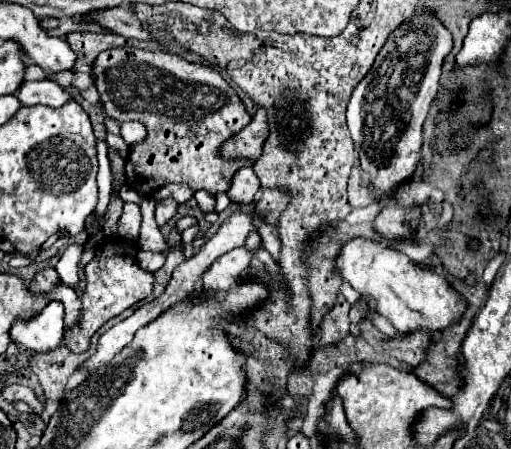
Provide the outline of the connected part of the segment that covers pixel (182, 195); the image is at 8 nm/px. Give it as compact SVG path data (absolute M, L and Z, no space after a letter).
M168 183L168 185L164 185L162 189L158 189L152 195L152 201L166 199L166 197L174 197L176 203L186 203L192 195L194 195L194 191L188 185L184 185L184 183Z

